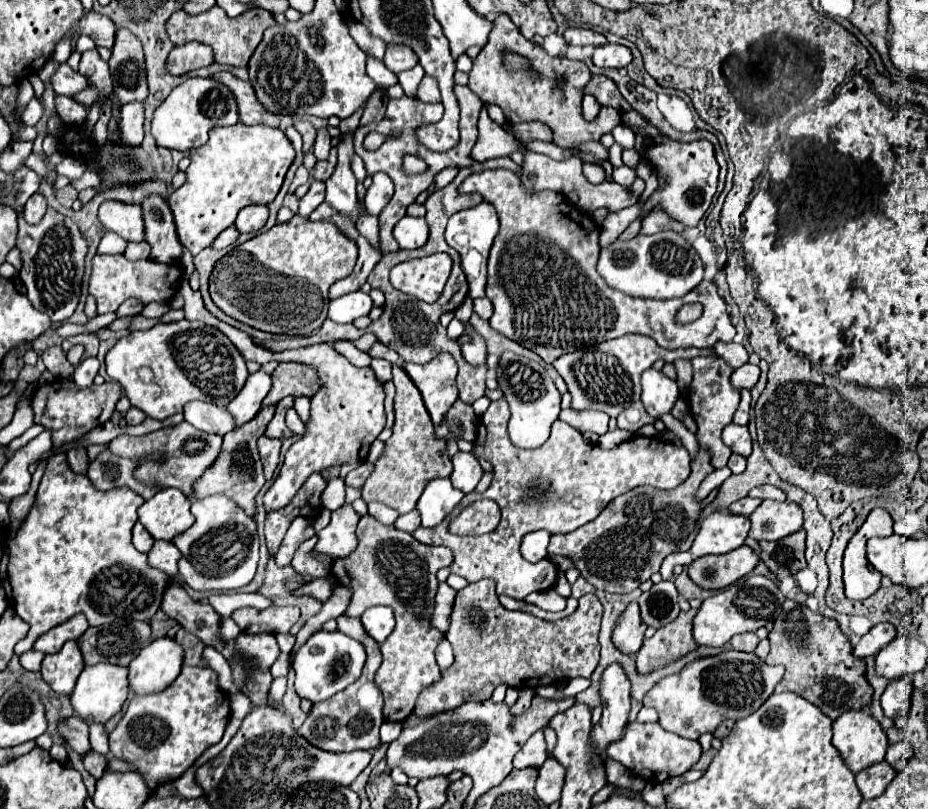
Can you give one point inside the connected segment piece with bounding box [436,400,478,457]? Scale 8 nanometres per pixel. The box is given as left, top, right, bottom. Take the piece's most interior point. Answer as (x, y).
(459, 423)

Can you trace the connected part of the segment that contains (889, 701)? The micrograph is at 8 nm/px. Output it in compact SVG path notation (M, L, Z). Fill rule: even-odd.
M912 674L892 680L882 694L884 714L892 720L898 716L908 716L910 698L912 698Z

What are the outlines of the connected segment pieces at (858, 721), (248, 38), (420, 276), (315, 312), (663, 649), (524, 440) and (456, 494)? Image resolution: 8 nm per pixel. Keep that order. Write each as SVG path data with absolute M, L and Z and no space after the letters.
M866 710L842 714L832 724L832 732L834 748L854 774L884 760L888 748L886 732Z
M218 6L202 12L202 14L196 14L196 16L190 16L186 12L176 12L172 14L172 18L168 20L168 36L172 38L172 42L178 46L178 44L186 44L186 42L202 42L202 44L208 44L212 46L214 50L214 58L218 64L228 64L228 66L246 66L248 64L248 58L252 56L252 52L256 50L256 46L260 44L260 38L262 38L262 30L266 30L268 26L276 24L272 14L262 10L262 8L250 8L248 12L240 14L238 18L228 18L226 12Z
M433 254L397 264L390 271L390 282L396 290L432 304L438 300L450 268L448 254Z
M294 216L288 224L276 224L274 228L270 228L268 232L264 232L264 234L258 234L258 236L254 236L252 240L248 240L248 242L244 242L244 244L240 244L240 246L234 246L226 256L222 256L218 262L216 262L216 266L214 266L214 270L212 270L212 274L210 274L210 280L208 280L208 288L210 288L210 298L212 298L212 302L224 312L224 314L228 314L228 316L232 316L232 318L236 318L236 320L240 320L240 322L244 322L244 324L248 324L248 326L252 326L252 328L256 328L256 330L262 330L262 332L270 332L270 334L288 334L288 336L308 336L308 334L312 334L312 332L316 332L320 326L322 326L322 322L326 320L326 312L328 312L328 288L336 282L336 280L340 280L340 278L346 278L352 270L354 270L354 264L356 264L356 254L358 254L358 248L356 248L356 242L352 242L350 238L346 238L332 222L310 222L308 218L302 218L302 216Z
M690 608L688 612L680 612L674 622L658 628L658 632L652 638L644 640L642 648L636 654L636 672L646 676L694 652L698 648L692 636L694 616L696 616L694 608Z
M504 352L498 360L496 378L504 398L510 406L508 436L518 448L540 448L550 434L550 426L558 420L560 414L560 392L556 390L552 378L546 374L544 366L514 352Z
M434 478L432 482L428 482L428 486L416 502L416 510L422 516L422 526L440 524L462 500L462 496L464 492L456 490L450 478Z

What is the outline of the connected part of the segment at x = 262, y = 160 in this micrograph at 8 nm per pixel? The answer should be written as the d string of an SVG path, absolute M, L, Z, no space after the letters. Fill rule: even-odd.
M240 122L230 128L212 130L210 140L192 150L190 160L186 182L172 192L166 202L174 214L180 244L196 256L208 248L222 230L236 222L242 208L250 204L270 204L276 198L294 162L294 148L280 128L268 124L246 126Z

